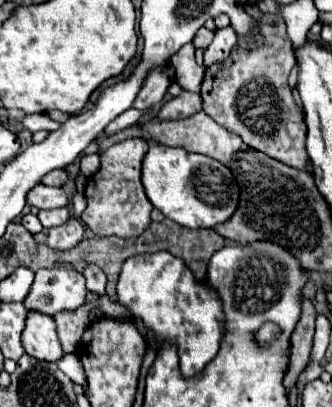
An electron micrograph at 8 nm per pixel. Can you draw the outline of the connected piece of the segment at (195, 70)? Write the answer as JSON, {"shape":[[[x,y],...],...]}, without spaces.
{"shape":[[[191,43],[183,45],[183,49],[179,49],[179,53],[175,53],[171,57],[171,65],[175,65],[175,81],[183,89],[189,89],[189,91],[195,91],[195,93],[201,91],[205,67],[197,65],[195,47]]]}

